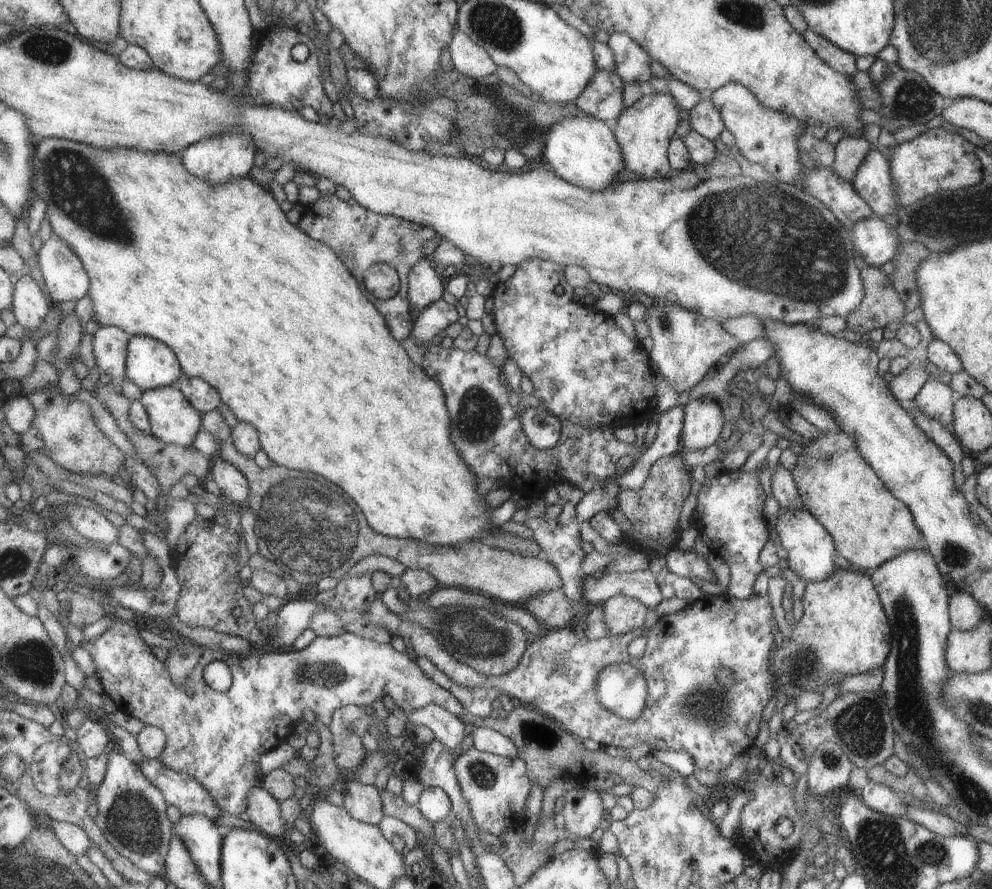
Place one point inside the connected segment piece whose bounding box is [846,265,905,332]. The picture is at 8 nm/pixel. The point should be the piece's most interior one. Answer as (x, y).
(880, 304)

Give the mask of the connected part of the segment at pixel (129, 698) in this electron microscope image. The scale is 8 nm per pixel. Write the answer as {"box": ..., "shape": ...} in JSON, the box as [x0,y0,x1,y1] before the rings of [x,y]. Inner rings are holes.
{"box":[79,618,465,816],"shape":[[[113,618],[110,622],[110,627],[102,632],[102,634],[99,634],[99,636],[90,642],[83,640],[79,646],[87,650],[87,652],[89,652],[93,657],[93,663],[95,664],[95,677],[101,683],[103,693],[107,694],[107,696],[109,696],[109,698],[114,702],[114,706],[118,710],[135,716],[135,718],[138,718],[143,722],[143,724],[153,725],[163,731],[166,743],[164,750],[158,756],[161,764],[165,765],[167,768],[173,769],[174,771],[182,772],[187,776],[193,777],[210,794],[221,813],[226,812],[227,814],[234,814],[235,816],[240,816],[241,812],[244,811],[247,789],[259,783],[259,756],[270,751],[272,748],[275,748],[278,744],[281,744],[281,741],[285,740],[285,738],[293,732],[296,722],[301,718],[301,710],[304,708],[310,708],[314,716],[318,717],[321,723],[327,727],[331,713],[336,708],[348,704],[356,704],[357,706],[361,706],[361,704],[369,705],[371,702],[375,702],[375,700],[381,701],[384,696],[391,698],[394,705],[402,709],[404,713],[411,712],[412,710],[418,709],[426,704],[436,704],[455,716],[465,713],[464,708],[459,704],[459,702],[457,702],[457,699],[450,692],[447,692],[447,690],[441,688],[438,684],[435,684],[435,681],[431,680],[419,668],[419,665],[409,658],[409,656],[395,651],[388,642],[378,643],[376,640],[366,639],[365,637],[360,637],[349,632],[345,632],[338,637],[315,637],[305,648],[299,651],[294,651],[292,648],[283,648],[277,651],[261,650],[259,652],[252,652],[247,657],[238,657],[237,655],[232,655],[231,653],[223,652],[219,649],[204,648],[201,658],[199,658],[197,664],[192,668],[191,674],[189,674],[183,684],[175,684],[171,680],[171,677],[167,674],[164,664],[151,653],[151,647],[141,639],[139,630],[136,627],[129,626],[125,620]],[[211,661],[225,662],[231,671],[231,686],[229,687],[229,690],[226,690],[224,693],[220,693],[209,688],[203,680],[203,667]]]}

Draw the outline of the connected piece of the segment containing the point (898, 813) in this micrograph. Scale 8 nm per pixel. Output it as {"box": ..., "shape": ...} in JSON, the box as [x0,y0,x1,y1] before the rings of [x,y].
{"box":[858,781,906,817],"shape":[[[869,781],[858,791],[858,795],[867,808],[878,813],[889,817],[903,817],[906,814],[905,805],[898,793],[880,783]]]}

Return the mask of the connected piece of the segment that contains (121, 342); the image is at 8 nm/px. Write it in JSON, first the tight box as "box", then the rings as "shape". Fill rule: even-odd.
{"box":[92,326,131,391],"shape":[[[92,326],[94,365],[111,378],[109,384],[118,391],[125,378],[127,343],[131,335],[117,327]]]}

